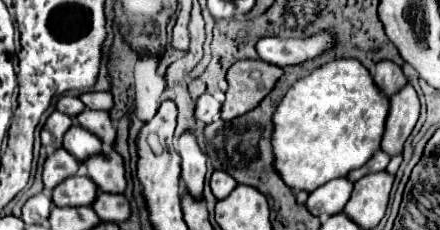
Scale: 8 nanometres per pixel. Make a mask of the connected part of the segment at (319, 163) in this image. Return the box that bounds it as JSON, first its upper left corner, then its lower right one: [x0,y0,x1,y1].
[274,58,390,190]

